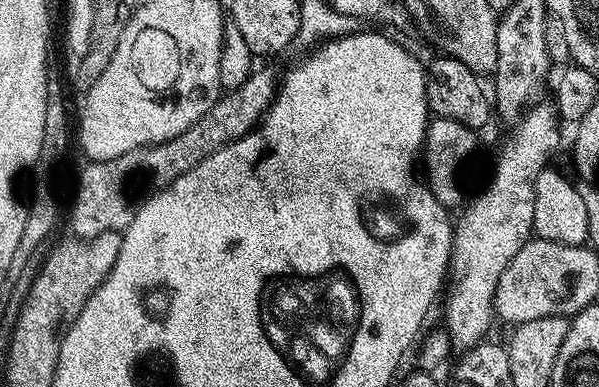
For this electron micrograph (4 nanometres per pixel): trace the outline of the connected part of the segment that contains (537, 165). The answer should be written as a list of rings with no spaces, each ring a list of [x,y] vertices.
[[[546,105],[530,107],[513,123],[514,131],[507,136],[506,143],[494,158],[494,171],[490,174],[486,191],[474,199],[471,197],[464,206],[466,215],[453,223],[454,248],[448,271],[452,281],[445,295],[444,328],[450,334],[455,351],[471,350],[489,335],[486,333],[490,330],[490,321],[496,318],[494,293],[496,284],[500,284],[500,275],[508,264],[512,264],[512,256],[516,256],[516,252],[520,252],[534,234],[536,176],[547,169],[549,162],[546,161],[557,152],[562,142],[562,134],[558,131],[558,111],[553,105]]]

